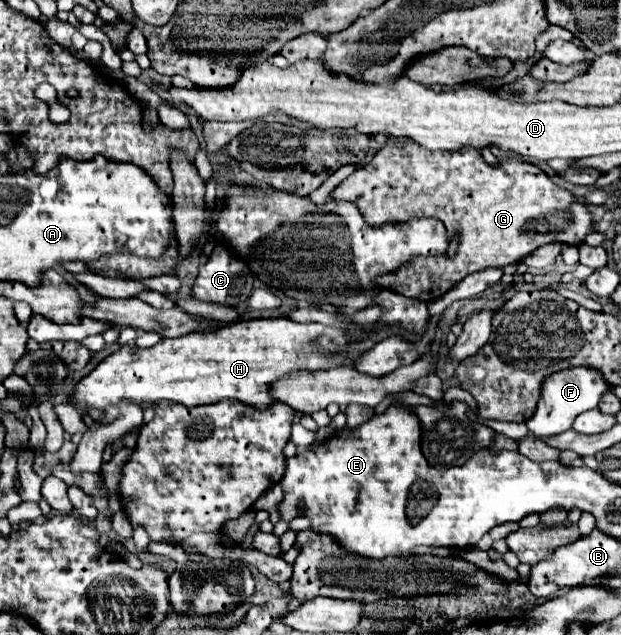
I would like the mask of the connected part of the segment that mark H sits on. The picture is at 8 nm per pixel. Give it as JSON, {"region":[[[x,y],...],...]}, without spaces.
{"region":[[[281,317],[281,319],[239,321],[239,323],[231,323],[231,325],[207,331],[207,333],[195,331],[195,333],[187,333],[177,339],[161,339],[157,345],[153,345],[149,349],[123,345],[119,351],[115,351],[107,359],[103,359],[85,379],[81,379],[73,401],[81,413],[87,413],[87,407],[97,407],[97,409],[105,411],[105,407],[115,405],[123,399],[143,403],[145,407],[155,405],[157,401],[163,401],[163,399],[173,401],[173,403],[181,403],[185,407],[209,405],[209,403],[217,403],[221,399],[237,399],[237,401],[243,401],[243,403],[253,405],[257,409],[267,409],[267,405],[273,403],[271,393],[269,393],[271,391],[269,383],[289,375],[295,369],[313,369],[315,371],[315,369],[331,369],[331,367],[343,365],[341,359],[347,357],[347,353],[335,353],[331,357],[323,357],[315,349],[317,337],[321,333],[335,339],[335,343],[345,343],[343,331],[339,331],[339,329],[331,329],[321,323],[307,323],[307,325],[295,323],[291,319]]]}

